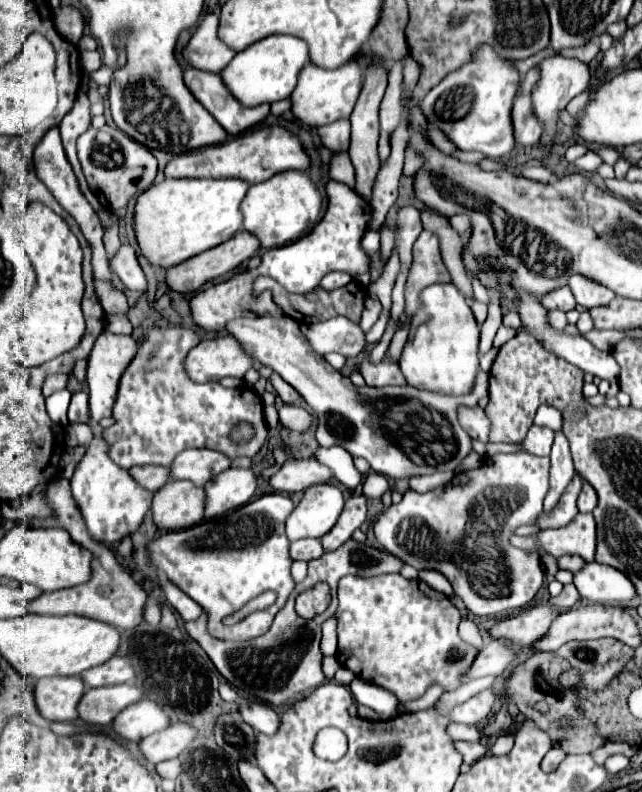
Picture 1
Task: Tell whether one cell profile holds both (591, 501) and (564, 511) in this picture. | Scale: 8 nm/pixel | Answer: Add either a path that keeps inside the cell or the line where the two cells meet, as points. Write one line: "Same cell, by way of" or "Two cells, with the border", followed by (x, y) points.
Two cells, with the border (579, 512), (579, 509), (577, 508), (577, 500), (579, 494), (581, 493), (583, 481)

